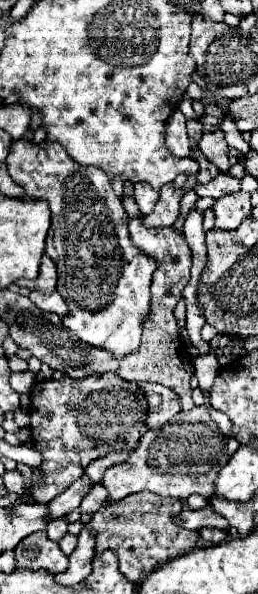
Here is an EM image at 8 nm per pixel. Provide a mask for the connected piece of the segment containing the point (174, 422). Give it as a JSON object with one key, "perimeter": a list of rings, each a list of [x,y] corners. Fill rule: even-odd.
{"perimeter":[[[205,405],[193,407],[193,411],[187,413],[179,413],[163,425],[163,461],[157,461],[161,459],[161,431],[153,431],[151,435],[157,437],[151,441],[151,459],[141,459],[141,463],[137,465],[119,463],[105,471],[101,483],[109,491],[109,497],[113,501],[119,501],[125,495],[137,491],[151,491],[161,497],[175,497],[181,501],[185,501],[193,493],[199,493],[205,499],[215,495],[217,473],[229,461],[229,455],[225,451],[225,437],[209,417]]]}

